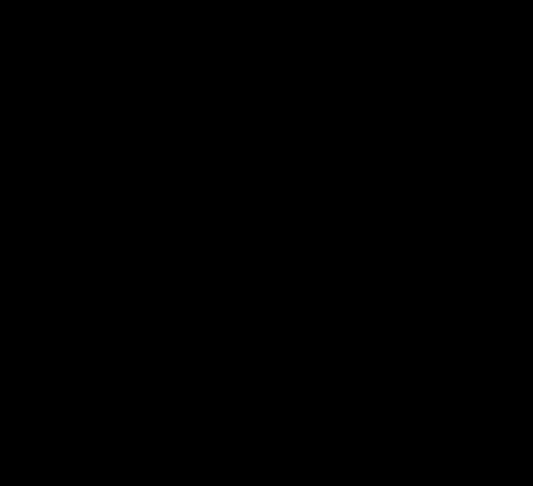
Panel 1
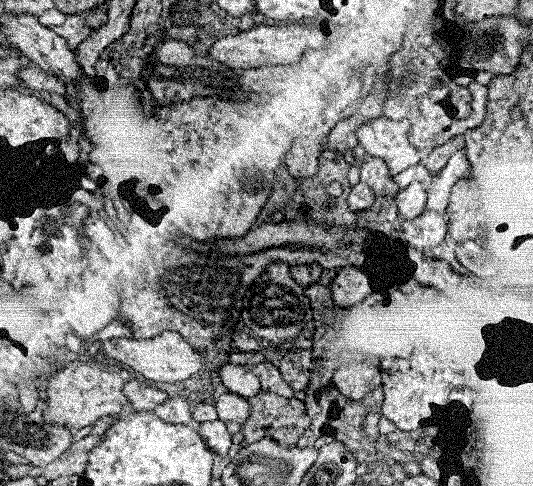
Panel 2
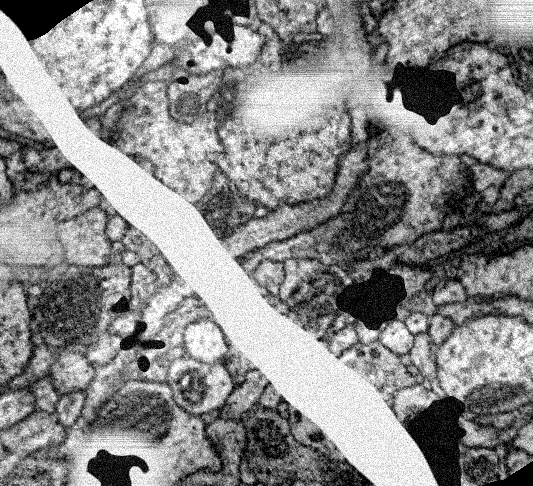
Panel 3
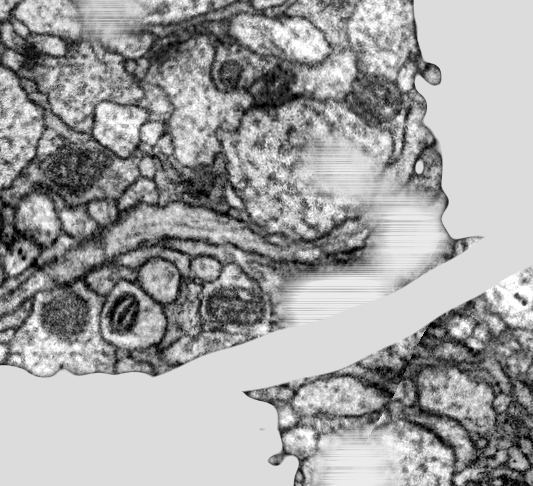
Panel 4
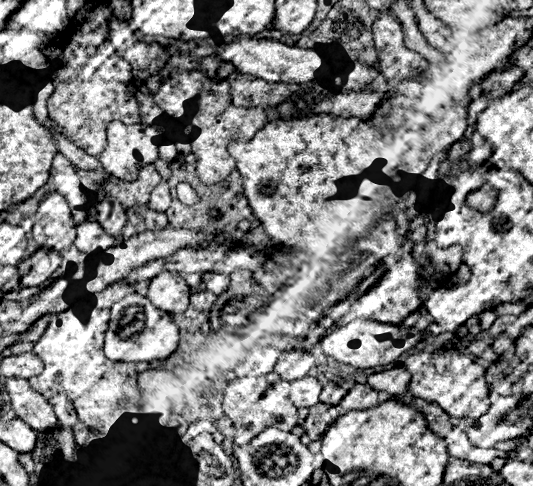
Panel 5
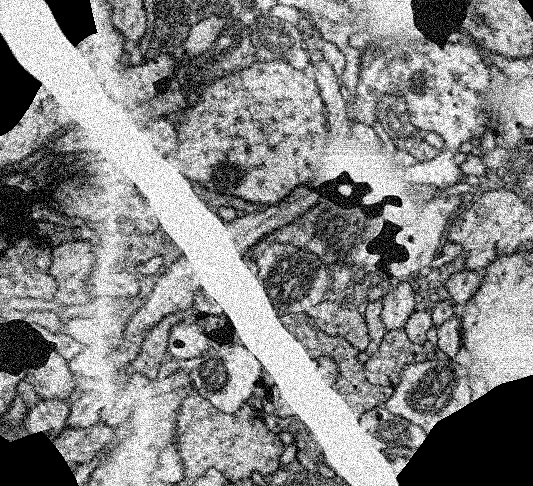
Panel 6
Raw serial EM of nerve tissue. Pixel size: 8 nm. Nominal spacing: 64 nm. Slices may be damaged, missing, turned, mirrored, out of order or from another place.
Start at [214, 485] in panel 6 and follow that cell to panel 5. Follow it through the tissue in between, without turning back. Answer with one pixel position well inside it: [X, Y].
[63, 407]

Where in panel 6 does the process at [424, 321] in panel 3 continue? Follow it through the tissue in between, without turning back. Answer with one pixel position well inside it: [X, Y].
[439, 315]

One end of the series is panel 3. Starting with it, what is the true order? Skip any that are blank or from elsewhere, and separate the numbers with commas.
3, 4, 5, 2, 6

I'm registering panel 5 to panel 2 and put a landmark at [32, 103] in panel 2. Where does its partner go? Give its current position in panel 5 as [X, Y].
[514, 98]

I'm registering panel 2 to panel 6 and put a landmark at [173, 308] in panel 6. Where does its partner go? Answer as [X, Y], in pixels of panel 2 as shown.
[342, 250]

